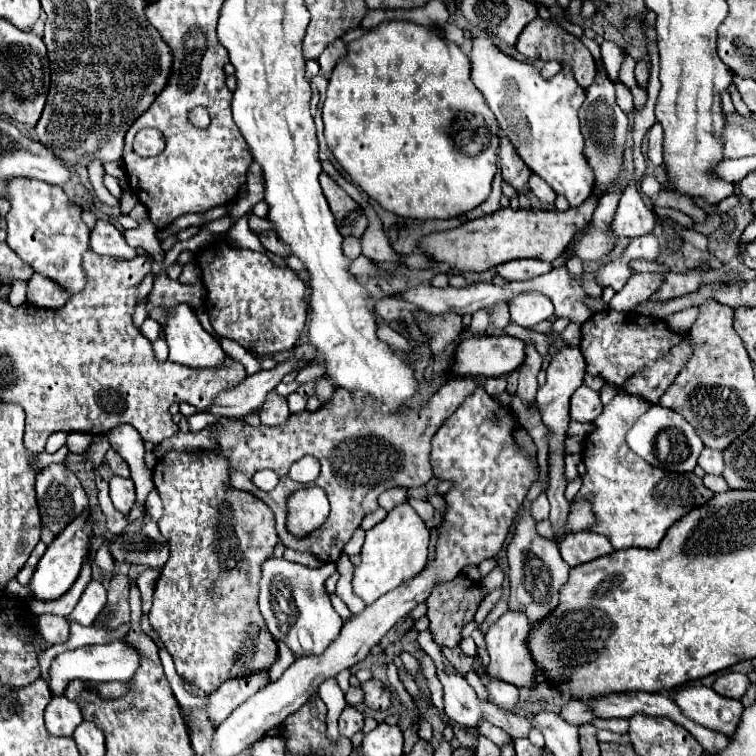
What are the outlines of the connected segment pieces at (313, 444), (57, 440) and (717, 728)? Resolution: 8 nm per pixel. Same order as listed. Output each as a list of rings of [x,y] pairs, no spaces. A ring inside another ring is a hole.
[[[453,378],[453,380],[447,380],[425,404],[421,404],[417,408],[403,406],[399,412],[393,412],[393,414],[379,412],[379,402],[375,398],[371,398],[371,396],[363,398],[363,410],[357,412],[353,396],[349,394],[349,390],[335,388],[331,400],[321,404],[321,408],[317,412],[303,410],[303,412],[291,414],[285,424],[279,424],[279,426],[263,426],[261,424],[259,428],[253,428],[253,426],[249,426],[247,422],[239,420],[239,418],[221,418],[219,422],[213,424],[213,428],[215,428],[213,436],[215,436],[215,442],[219,444],[221,454],[229,460],[231,486],[237,488],[237,490],[255,494],[259,500],[263,500],[273,510],[275,520],[277,520],[277,534],[279,534],[281,544],[285,548],[293,548],[293,550],[299,550],[299,552],[309,552],[309,554],[317,556],[321,562],[337,562],[339,556],[343,554],[343,546],[349,542],[353,532],[359,528],[363,516],[367,512],[377,510],[377,498],[379,498],[381,492],[385,492],[389,488],[397,488],[397,486],[401,486],[401,488],[417,488],[417,486],[423,486],[423,484],[427,484],[431,480],[431,476],[433,476],[431,474],[431,464],[429,464],[431,438],[437,432],[437,428],[441,426],[441,422],[445,422],[455,412],[455,408],[469,394],[473,394],[477,390],[477,384],[479,384],[479,380],[475,380],[475,378]],[[393,450],[399,452],[399,464],[397,466],[391,466],[391,460],[393,460],[391,452]],[[307,454],[315,456],[321,462],[321,474],[319,474],[319,478],[313,484],[321,486],[327,492],[327,498],[331,502],[331,514],[329,514],[329,518],[325,520],[325,524],[321,528],[317,528],[315,532],[311,532],[305,538],[295,538],[285,528],[285,518],[287,518],[285,498],[287,498],[289,492],[301,488],[301,484],[297,484],[293,480],[287,480],[287,474],[289,474],[289,466],[295,460],[299,460],[299,458],[303,458]],[[263,468],[271,468],[273,472],[279,474],[279,484],[271,492],[261,492],[259,488],[255,488],[251,484],[251,476],[257,470],[263,470]]]
[[[56,432],[46,442],[45,452],[53,454],[66,444],[67,433]]]
[[[707,686],[681,688],[679,692],[675,692],[673,702],[679,706],[681,714],[685,714],[695,724],[725,736],[733,734],[743,712],[739,700],[721,698]]]

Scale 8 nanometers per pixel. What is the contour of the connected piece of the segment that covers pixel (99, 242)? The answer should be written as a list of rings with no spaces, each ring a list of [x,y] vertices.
[[[99,218],[97,226],[91,232],[91,250],[97,254],[109,254],[109,256],[121,256],[121,258],[133,258],[135,250],[127,246],[123,234],[109,222]]]

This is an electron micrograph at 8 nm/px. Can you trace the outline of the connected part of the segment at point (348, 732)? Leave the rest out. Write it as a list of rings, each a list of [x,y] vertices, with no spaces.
[[[347,706],[347,708],[341,712],[341,716],[339,716],[339,732],[341,732],[341,736],[351,738],[351,736],[357,734],[361,728],[363,728],[363,714],[357,712],[355,708]]]

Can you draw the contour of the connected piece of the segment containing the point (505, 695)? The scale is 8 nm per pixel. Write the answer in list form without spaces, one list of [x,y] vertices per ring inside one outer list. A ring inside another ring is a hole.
[[[491,682],[487,692],[489,692],[491,702],[505,710],[515,710],[519,702],[519,688],[509,682]]]

